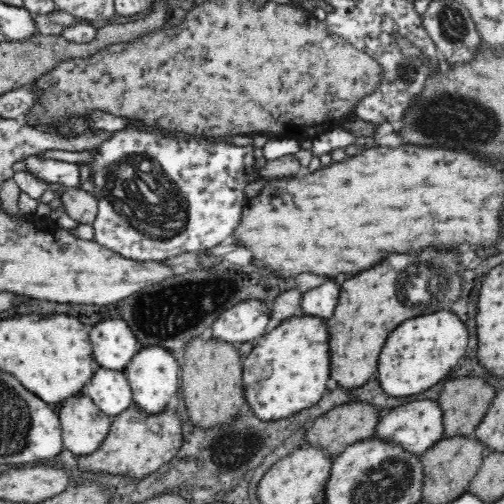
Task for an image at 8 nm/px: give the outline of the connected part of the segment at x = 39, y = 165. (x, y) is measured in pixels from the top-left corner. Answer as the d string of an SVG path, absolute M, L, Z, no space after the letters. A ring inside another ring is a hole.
M36 155L25 158L26 171L33 172L34 176L44 178L47 182L58 182L64 186L81 188L79 163L70 163L60 160L43 160Z

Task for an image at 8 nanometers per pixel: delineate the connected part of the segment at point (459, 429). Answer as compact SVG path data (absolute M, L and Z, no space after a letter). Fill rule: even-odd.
M464 376L464 378L456 378L444 384L444 392L442 392L439 405L442 406L445 436L474 436L475 428L488 412L497 392L496 388L492 388L486 380L478 376Z

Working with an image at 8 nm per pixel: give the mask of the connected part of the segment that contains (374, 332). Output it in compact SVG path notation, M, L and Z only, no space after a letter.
M426 248L418 256L416 254L414 256L412 254L390 254L390 256L386 256L386 260L382 260L374 268L364 270L360 274L354 274L350 280L346 280L342 284L340 300L338 300L332 316L327 319L331 377L338 382L339 386L347 390L360 388L360 386L366 384L366 380L370 380L376 374L380 348L384 346L388 334L400 322L404 322L408 318L414 318L414 316L424 316L424 314L430 314L430 312L448 310L456 300L460 300L464 266L460 264L458 256L460 256L460 252L454 250L454 248L450 248L450 250Z

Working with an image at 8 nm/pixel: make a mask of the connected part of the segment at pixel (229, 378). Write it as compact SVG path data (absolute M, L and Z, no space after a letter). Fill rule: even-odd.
M212 336L210 338L192 338L182 357L184 364L179 366L182 374L184 402L190 420L200 428L210 428L224 424L234 418L247 406L245 386L243 385L243 358L241 352L230 342L224 342Z

